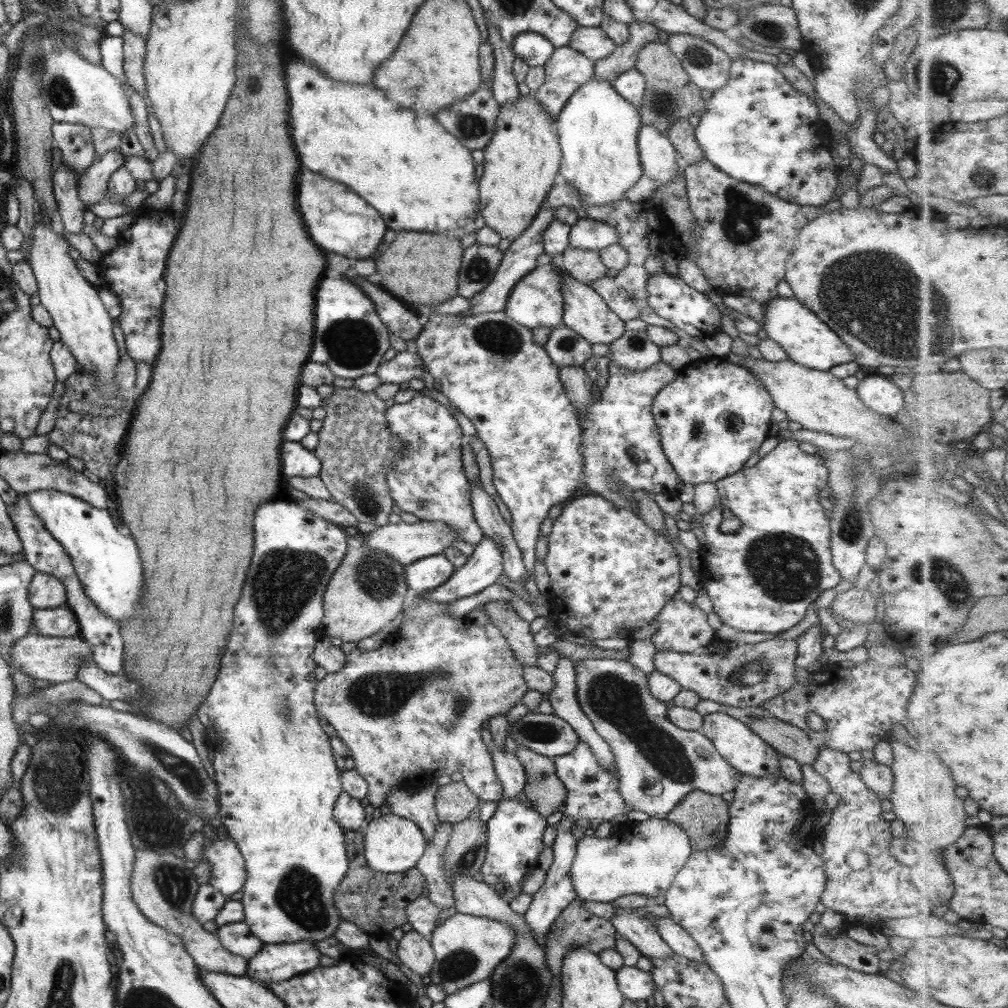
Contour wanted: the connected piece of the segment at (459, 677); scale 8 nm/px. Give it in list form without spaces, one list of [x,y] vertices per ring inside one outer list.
[[[409,594],[406,599],[406,604],[403,609],[403,618],[399,628],[391,637],[392,644],[383,642],[378,648],[369,651],[361,651],[354,649],[347,655],[345,665],[342,670],[333,674],[325,674],[325,676],[318,680],[313,692],[313,704],[315,705],[316,712],[321,714],[325,720],[331,724],[335,729],[335,734],[343,744],[347,746],[353,758],[353,769],[363,778],[367,784],[366,798],[368,804],[374,808],[383,808],[385,796],[391,788],[402,788],[406,786],[409,788],[413,782],[424,780],[424,783],[434,782],[437,776],[446,774],[449,776],[453,772],[459,772],[462,776],[462,783],[471,791],[479,801],[484,802],[497,802],[502,798],[502,786],[495,776],[493,768],[493,759],[489,748],[481,741],[480,730],[485,725],[485,722],[493,716],[506,715],[512,706],[519,703],[521,696],[527,692],[527,685],[523,681],[524,668],[519,665],[515,655],[509,649],[505,637],[499,633],[499,629],[488,620],[485,625],[477,626],[474,624],[468,615],[461,618],[453,617],[447,614],[446,608],[448,603],[439,604],[439,602],[431,602],[425,600],[421,595]]]

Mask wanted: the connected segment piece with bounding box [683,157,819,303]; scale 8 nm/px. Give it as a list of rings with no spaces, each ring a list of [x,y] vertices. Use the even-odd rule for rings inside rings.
[[[705,157],[686,165],[683,171],[687,207],[695,221],[693,237],[685,252],[694,256],[693,261],[713,290],[727,292],[731,295],[743,295],[753,300],[764,302],[777,297],[775,285],[783,280],[784,264],[791,252],[795,250],[799,230],[819,216],[819,208],[798,206],[785,202],[759,186],[750,185],[719,171]]]

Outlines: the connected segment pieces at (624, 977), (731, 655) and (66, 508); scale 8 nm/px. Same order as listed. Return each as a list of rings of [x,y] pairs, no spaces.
[[[621,966],[614,970],[619,992],[631,1001],[646,1001],[653,996],[655,983],[649,971],[637,969],[635,966]]]
[[[797,638],[767,639],[755,644],[735,643],[723,657],[707,655],[705,651],[681,653],[657,651],[653,656],[654,671],[675,680],[683,691],[697,694],[701,700],[713,700],[720,705],[757,707],[794,683],[794,660]]]
[[[35,490],[23,495],[47,533],[69,555],[85,596],[115,622],[127,622],[127,618],[135,618],[143,586],[139,552],[131,536],[121,536],[117,532],[115,522],[107,509],[92,507],[82,499],[57,490]]]

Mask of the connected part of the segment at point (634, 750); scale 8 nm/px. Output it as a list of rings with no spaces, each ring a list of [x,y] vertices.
[[[585,659],[573,662],[575,697],[581,712],[589,719],[595,732],[607,742],[615,758],[617,790],[627,809],[645,812],[651,818],[664,819],[667,813],[692,790],[720,796],[731,792],[741,778],[740,772],[729,766],[700,731],[675,726],[667,720],[664,702],[655,700],[648,691],[647,677],[629,661],[617,659]]]

